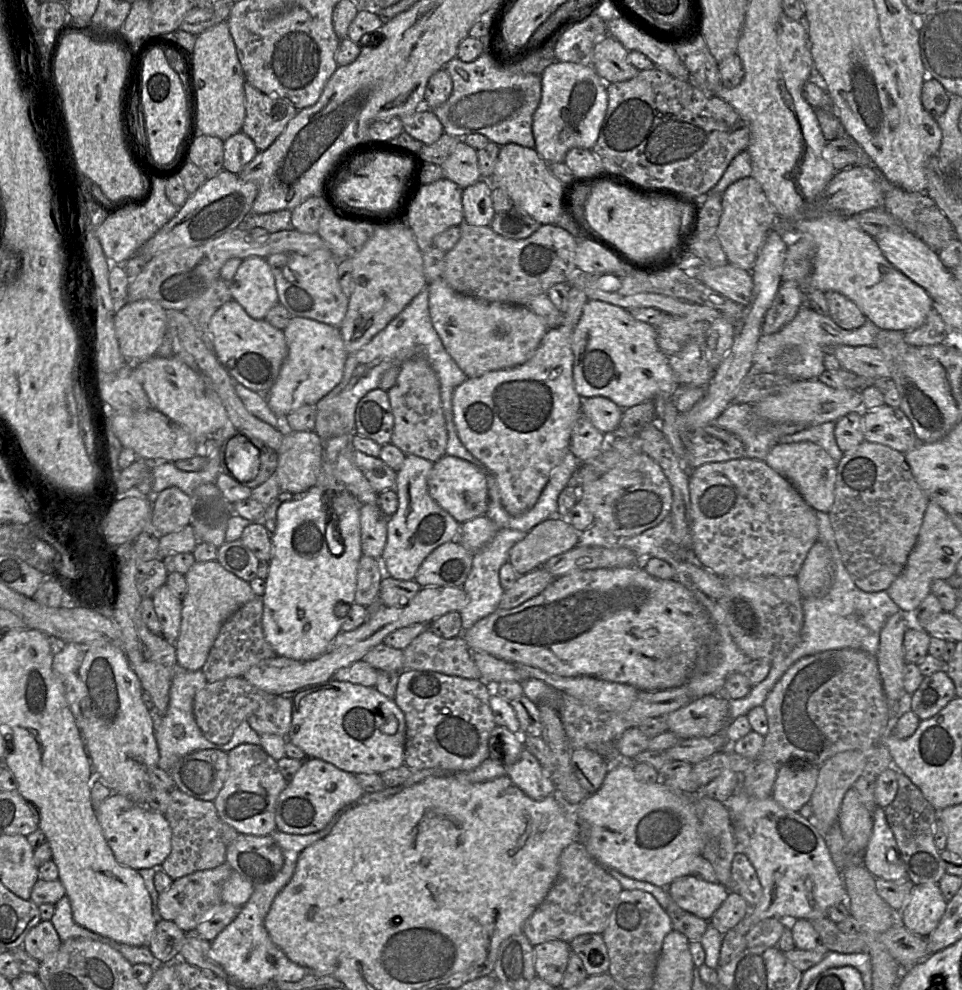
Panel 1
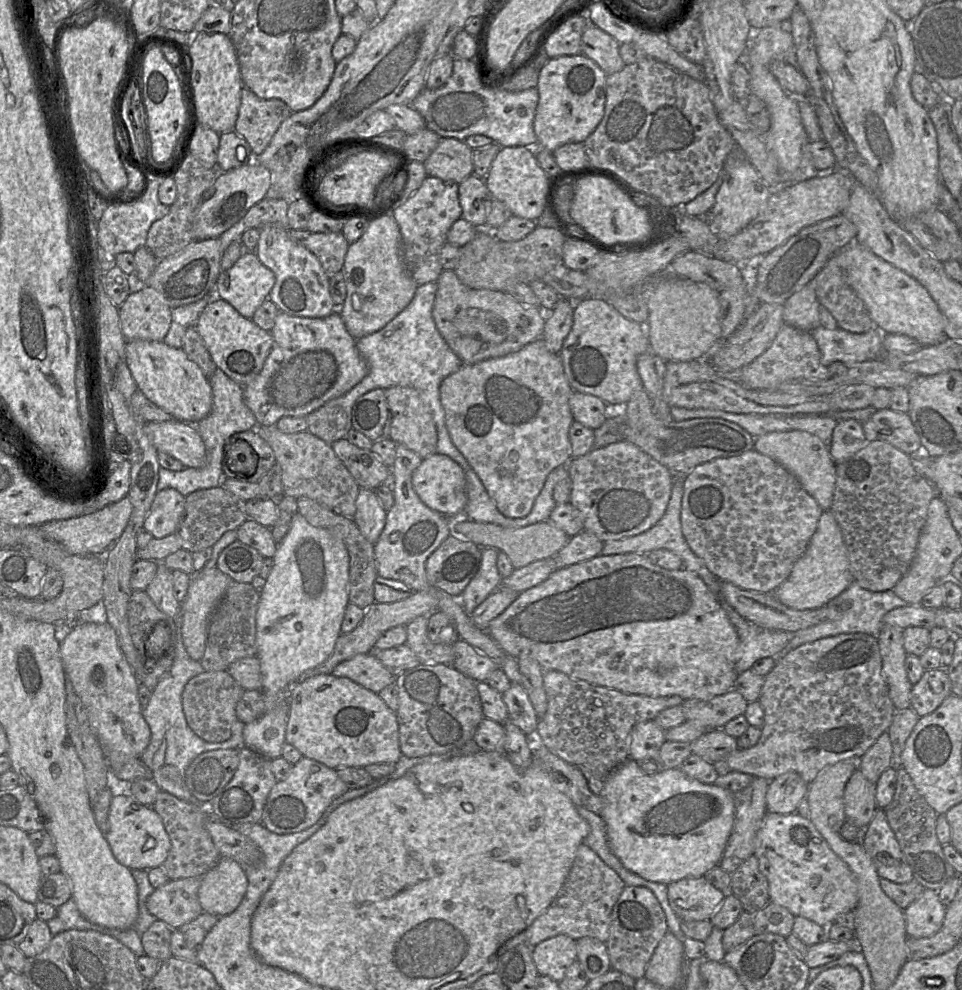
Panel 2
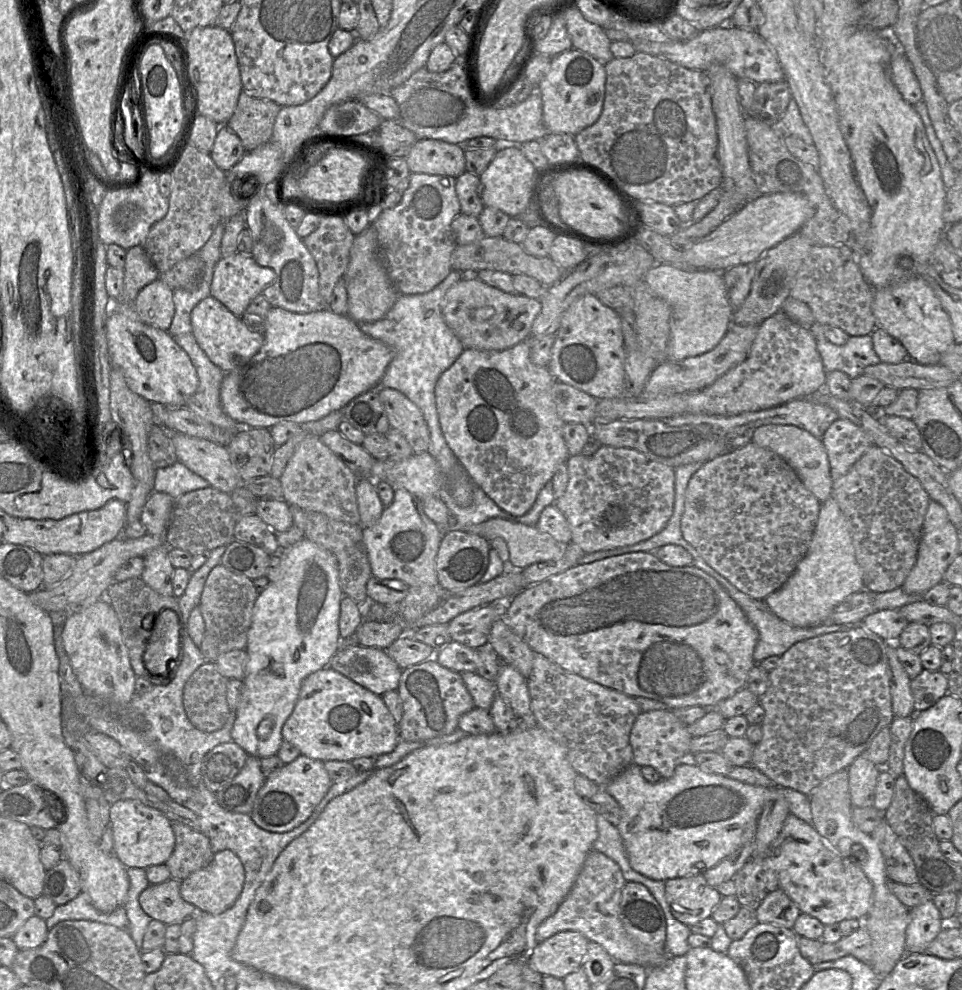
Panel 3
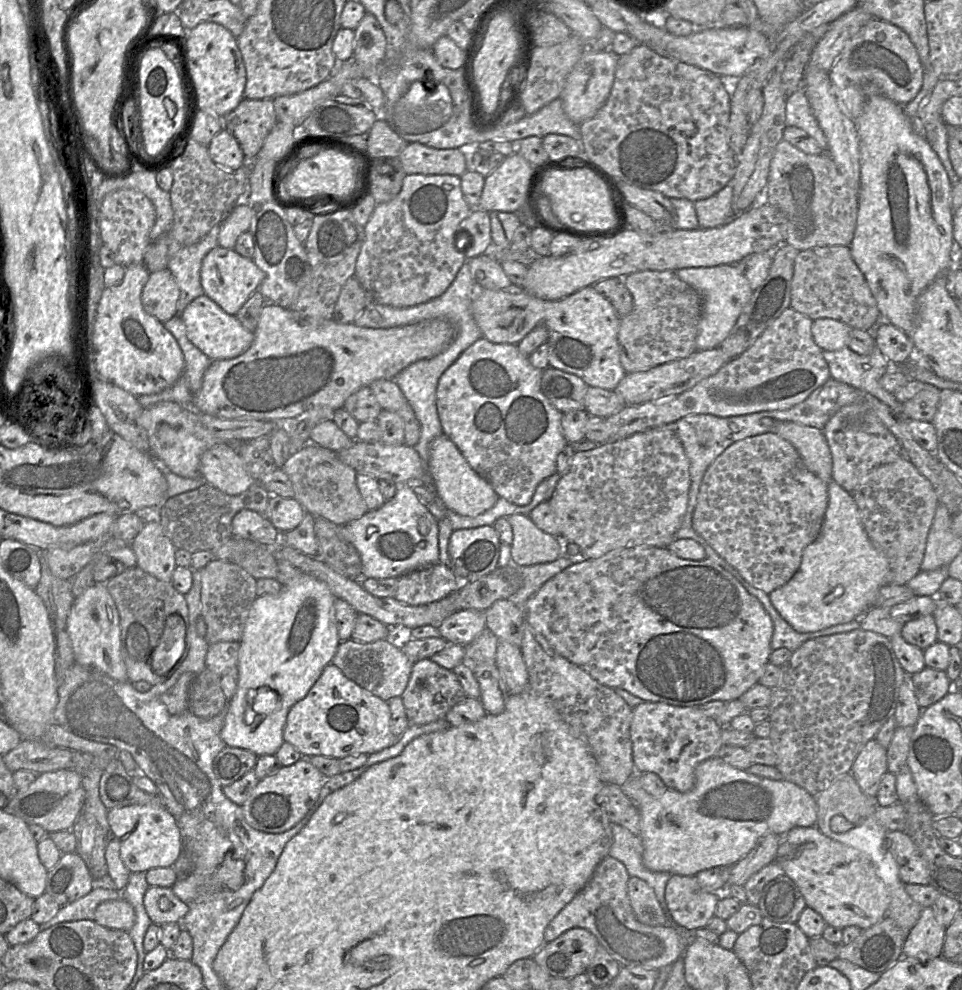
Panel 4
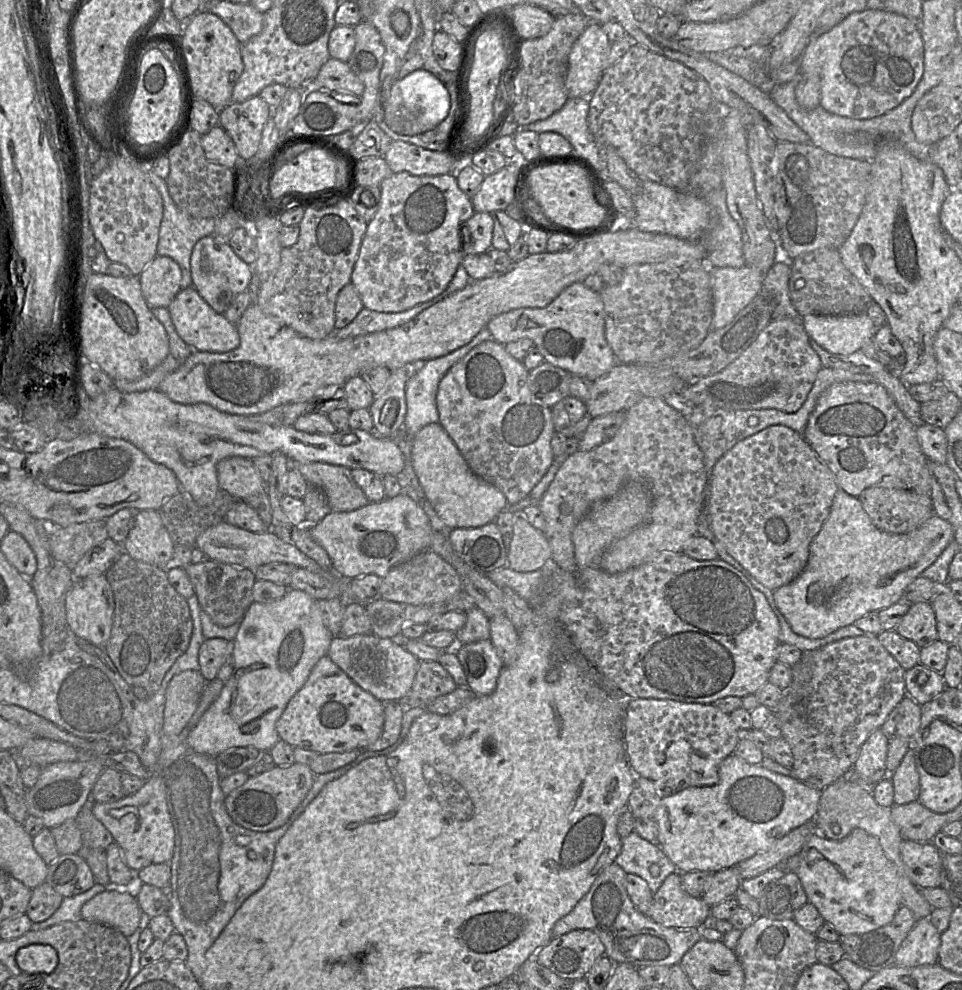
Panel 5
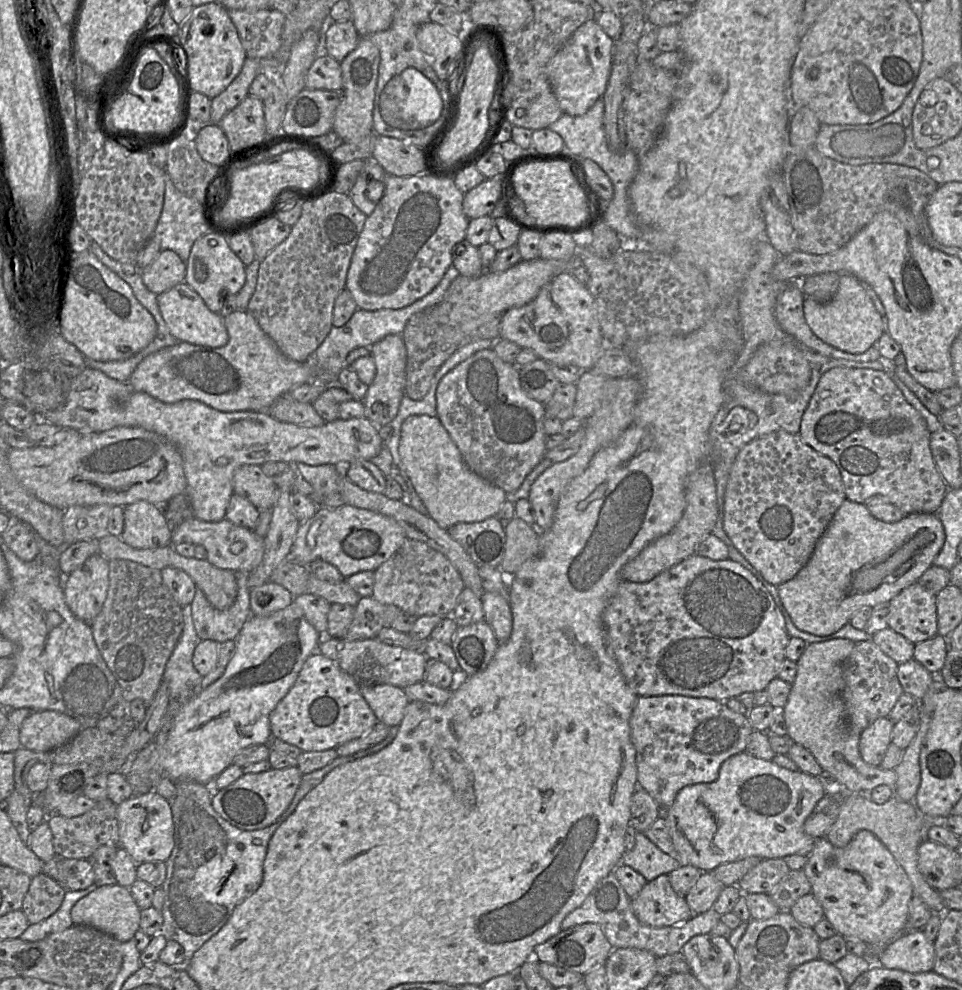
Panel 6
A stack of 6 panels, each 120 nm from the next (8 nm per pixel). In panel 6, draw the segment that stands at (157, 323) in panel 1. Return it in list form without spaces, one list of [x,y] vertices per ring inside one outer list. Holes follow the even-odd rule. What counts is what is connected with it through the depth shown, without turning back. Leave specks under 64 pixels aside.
[[[161,250],[157,258],[145,269],[139,270],[145,286],[160,295],[183,283],[186,264],[172,250]]]

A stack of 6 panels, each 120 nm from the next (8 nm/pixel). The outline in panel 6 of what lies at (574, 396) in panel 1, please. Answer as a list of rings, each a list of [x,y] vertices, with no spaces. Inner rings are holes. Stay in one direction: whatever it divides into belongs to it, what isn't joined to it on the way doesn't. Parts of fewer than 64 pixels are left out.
[[[487,348],[475,352],[466,360],[462,361],[456,367],[450,370],[440,380],[436,390],[436,409],[437,417],[449,433],[451,439],[458,447],[467,466],[488,482],[500,487],[508,495],[514,493],[521,486],[525,477],[545,457],[545,453],[548,450],[545,445],[545,438],[547,434],[544,430],[543,422],[546,412],[545,405],[530,397],[528,393],[522,388],[519,376],[519,367],[515,364],[503,361],[496,354],[493,348]]]

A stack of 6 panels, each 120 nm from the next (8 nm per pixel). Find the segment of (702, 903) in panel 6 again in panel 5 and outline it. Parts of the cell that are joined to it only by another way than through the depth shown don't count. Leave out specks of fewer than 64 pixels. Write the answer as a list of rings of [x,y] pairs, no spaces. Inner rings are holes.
[[[736,865],[713,873],[710,876],[710,885],[701,896],[701,899],[710,907],[723,900],[735,897],[741,889],[741,876]]]

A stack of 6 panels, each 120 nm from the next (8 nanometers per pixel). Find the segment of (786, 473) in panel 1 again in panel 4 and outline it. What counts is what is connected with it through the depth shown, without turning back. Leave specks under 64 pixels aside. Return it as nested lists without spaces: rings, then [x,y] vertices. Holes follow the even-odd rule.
[[[793,422],[776,423],[769,432],[790,442],[805,467],[826,483],[832,479],[832,457],[821,430]]]

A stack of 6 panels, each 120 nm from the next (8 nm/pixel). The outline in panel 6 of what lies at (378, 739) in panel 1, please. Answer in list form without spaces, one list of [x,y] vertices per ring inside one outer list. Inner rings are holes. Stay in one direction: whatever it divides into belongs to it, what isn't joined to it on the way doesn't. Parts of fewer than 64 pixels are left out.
[[[318,650],[307,658],[295,683],[271,712],[269,723],[272,738],[309,752],[333,749],[364,736],[377,718],[355,679]]]

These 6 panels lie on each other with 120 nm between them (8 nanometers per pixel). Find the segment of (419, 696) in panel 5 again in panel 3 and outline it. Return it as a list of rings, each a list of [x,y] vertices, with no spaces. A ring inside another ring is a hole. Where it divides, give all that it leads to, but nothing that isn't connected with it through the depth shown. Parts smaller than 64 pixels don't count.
[[[435,659],[425,660],[402,670],[398,689],[402,718],[398,723],[399,739],[426,741],[453,733],[462,715],[475,708],[461,674],[440,665]]]

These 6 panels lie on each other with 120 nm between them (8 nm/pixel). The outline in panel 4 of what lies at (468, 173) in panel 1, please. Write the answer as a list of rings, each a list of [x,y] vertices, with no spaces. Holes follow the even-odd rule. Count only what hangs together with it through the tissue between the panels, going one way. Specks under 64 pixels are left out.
[[[412,142],[406,145],[398,159],[406,175],[452,175],[460,177],[467,171],[465,154],[459,148],[436,149]]]

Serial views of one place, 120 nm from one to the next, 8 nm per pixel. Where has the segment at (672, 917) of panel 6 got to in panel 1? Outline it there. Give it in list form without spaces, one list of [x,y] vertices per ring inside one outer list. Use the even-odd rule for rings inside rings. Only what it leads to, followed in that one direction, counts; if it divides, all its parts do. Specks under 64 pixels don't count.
[[[694,875],[675,879],[666,890],[680,908],[707,921],[729,894],[722,884],[710,883]]]

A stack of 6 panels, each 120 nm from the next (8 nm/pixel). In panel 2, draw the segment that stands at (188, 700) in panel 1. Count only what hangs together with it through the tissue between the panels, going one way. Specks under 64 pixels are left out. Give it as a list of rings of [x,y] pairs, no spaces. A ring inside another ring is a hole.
[[[181,607],[180,612],[173,620],[177,628],[175,656],[170,670],[158,681],[152,691],[149,703],[142,709],[143,717],[151,731],[151,738],[140,759],[152,771],[152,779],[160,791],[168,792],[185,802],[198,804],[185,783],[187,767],[198,755],[206,751],[244,747],[243,728],[245,723],[237,720],[232,726],[231,737],[218,743],[203,740],[188,726],[183,712],[182,693],[187,682],[205,670],[200,661],[190,658],[184,647],[181,634]]]

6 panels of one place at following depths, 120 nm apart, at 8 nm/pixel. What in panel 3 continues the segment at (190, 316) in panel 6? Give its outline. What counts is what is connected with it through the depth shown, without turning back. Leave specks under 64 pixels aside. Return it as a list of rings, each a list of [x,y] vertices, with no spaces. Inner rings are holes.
[[[209,296],[200,301],[191,312],[192,335],[208,358],[224,373],[245,365],[261,348],[264,336],[251,331],[221,302]]]

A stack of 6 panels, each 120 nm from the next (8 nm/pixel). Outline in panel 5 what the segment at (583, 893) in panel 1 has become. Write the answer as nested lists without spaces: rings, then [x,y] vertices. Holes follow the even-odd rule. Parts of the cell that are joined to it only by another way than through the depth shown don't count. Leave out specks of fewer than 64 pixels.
[[[616,863],[606,867],[595,879],[590,890],[574,909],[559,919],[552,930],[559,937],[572,930],[589,929],[596,933],[605,946],[605,955],[615,964],[629,963],[636,968],[646,966],[673,966],[701,938],[701,929],[662,926],[634,905],[626,890],[627,873]]]

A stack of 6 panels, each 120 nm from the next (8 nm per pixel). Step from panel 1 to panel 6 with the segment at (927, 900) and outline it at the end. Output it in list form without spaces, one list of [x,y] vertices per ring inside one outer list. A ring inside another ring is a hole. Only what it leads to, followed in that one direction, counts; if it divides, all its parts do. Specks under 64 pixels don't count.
[[[919,929],[905,932],[891,942],[874,964],[888,969],[921,973],[933,970],[934,963],[934,942],[925,936],[923,929]]]

